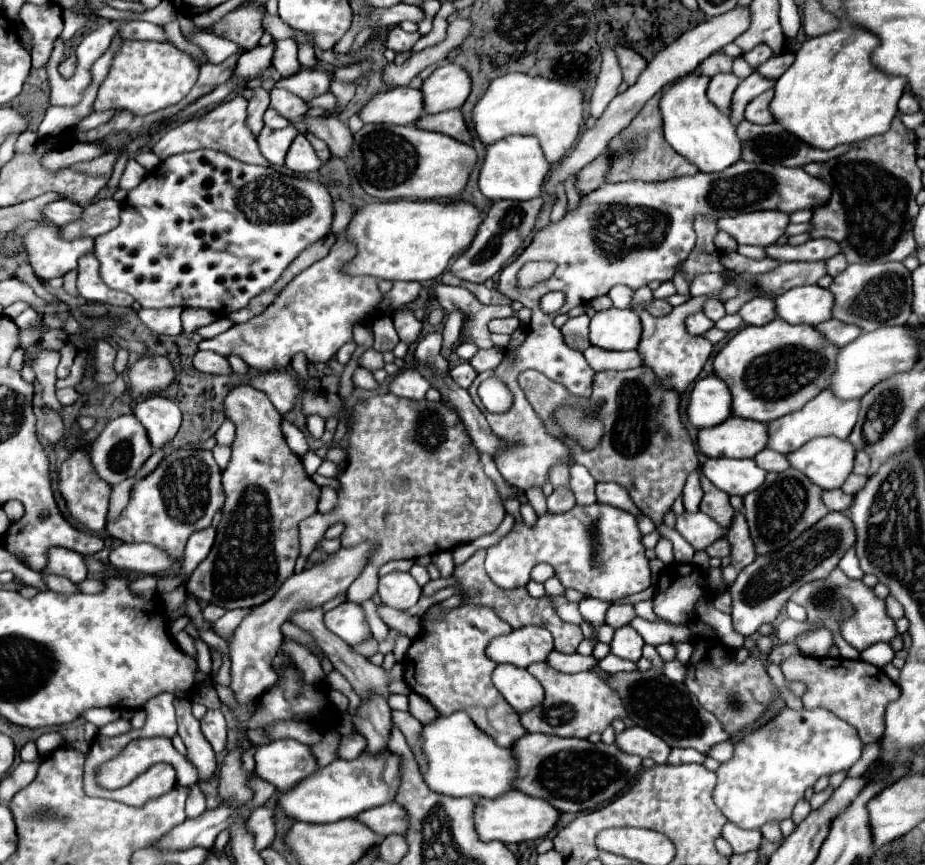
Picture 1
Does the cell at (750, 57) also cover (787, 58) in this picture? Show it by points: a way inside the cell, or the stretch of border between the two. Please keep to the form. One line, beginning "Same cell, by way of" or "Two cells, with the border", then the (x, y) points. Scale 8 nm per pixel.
Two cells, with the border (755, 69), (760, 64), (766, 62), (766, 60), (769, 60), (770, 56), (773, 56), (774, 54)

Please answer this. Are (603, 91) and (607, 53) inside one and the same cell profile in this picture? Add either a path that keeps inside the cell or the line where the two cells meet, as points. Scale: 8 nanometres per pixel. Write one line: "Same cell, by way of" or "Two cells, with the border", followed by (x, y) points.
Same cell, by way of (605, 72)

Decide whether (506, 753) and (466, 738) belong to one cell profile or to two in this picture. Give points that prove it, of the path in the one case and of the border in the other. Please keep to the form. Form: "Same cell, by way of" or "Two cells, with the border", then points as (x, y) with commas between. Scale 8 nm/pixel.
Same cell, by way of (484, 754)

